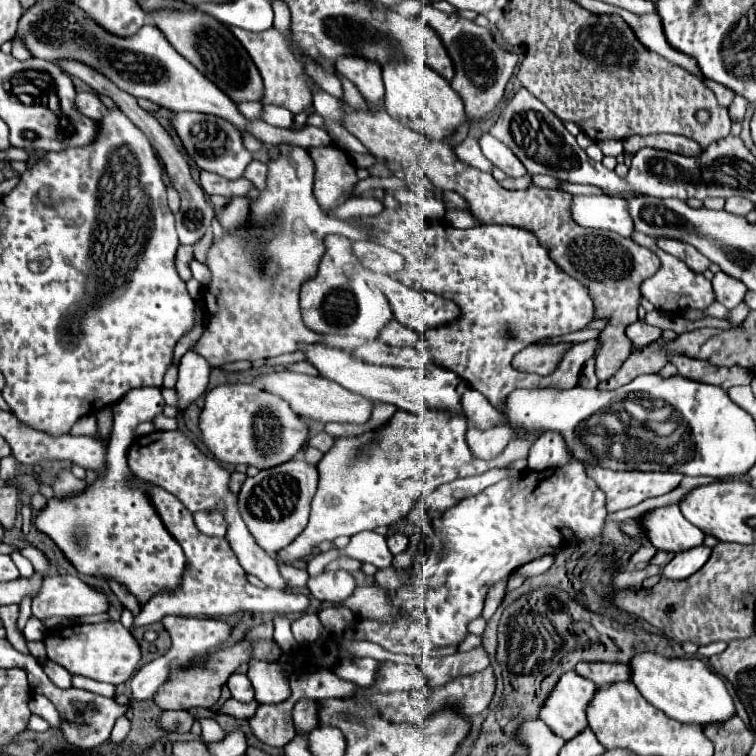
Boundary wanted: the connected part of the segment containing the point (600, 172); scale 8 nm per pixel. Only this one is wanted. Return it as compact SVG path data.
M517 92L499 114L497 124L489 130L489 134L509 146L531 174L549 174L557 180L567 180L575 184L595 184L609 194L629 190L629 182L607 170L601 162L591 160L587 152L577 144L575 136L567 132L563 122L531 92Z

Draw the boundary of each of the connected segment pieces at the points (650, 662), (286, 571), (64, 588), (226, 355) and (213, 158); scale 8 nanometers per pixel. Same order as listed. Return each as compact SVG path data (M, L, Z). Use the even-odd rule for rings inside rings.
M639 654L631 660L631 682L655 708L669 718L685 724L711 724L727 722L735 716L735 706L725 682L713 670L709 670L699 658L665 658L659 654Z
M281 566L281 576L287 582L287 588L289 590L305 588L307 586L307 580L309 580L307 570L299 570L299 568L293 568L293 566Z
M47 576L41 592L33 598L33 616L39 620L61 616L79 618L109 610L109 598L103 590L85 584L77 576Z
M279 144L279 158L269 160L267 188L259 194L253 208L253 224L247 236L223 236L207 254L207 266L213 274L203 290L209 324L195 344L195 352L207 358L211 366L223 366L235 360L261 360L285 352L295 352L299 340L311 344L319 334L311 332L299 312L299 286L315 276L317 264L325 252L323 238L327 234L343 234L351 240L371 240L371 232L361 224L327 218L313 194L315 166L306 149ZM255 252L271 252L283 268L279 284L263 284L259 272L251 268Z
M179 112L175 114L175 118L171 120L179 138L183 140L185 150L189 152L189 156L197 162L199 170L209 170L209 172L217 172L219 176L227 178L227 180L237 180L237 172L241 170L241 176L245 174L245 168L251 162L251 152L245 148L241 132L225 118L219 116L211 116L211 114L197 114L197 112Z

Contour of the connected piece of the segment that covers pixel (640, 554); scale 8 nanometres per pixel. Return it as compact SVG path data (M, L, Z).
M651 544L639 548L631 558L629 558L629 564L639 564L639 562L649 562L651 560L651 554L655 554L655 548L651 548Z

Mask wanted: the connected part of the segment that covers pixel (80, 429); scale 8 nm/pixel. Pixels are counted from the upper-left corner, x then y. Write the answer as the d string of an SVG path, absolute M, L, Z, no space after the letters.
M93 414L79 418L71 428L71 434L91 434L91 436L95 436L95 432L97 432L97 422L95 422Z

